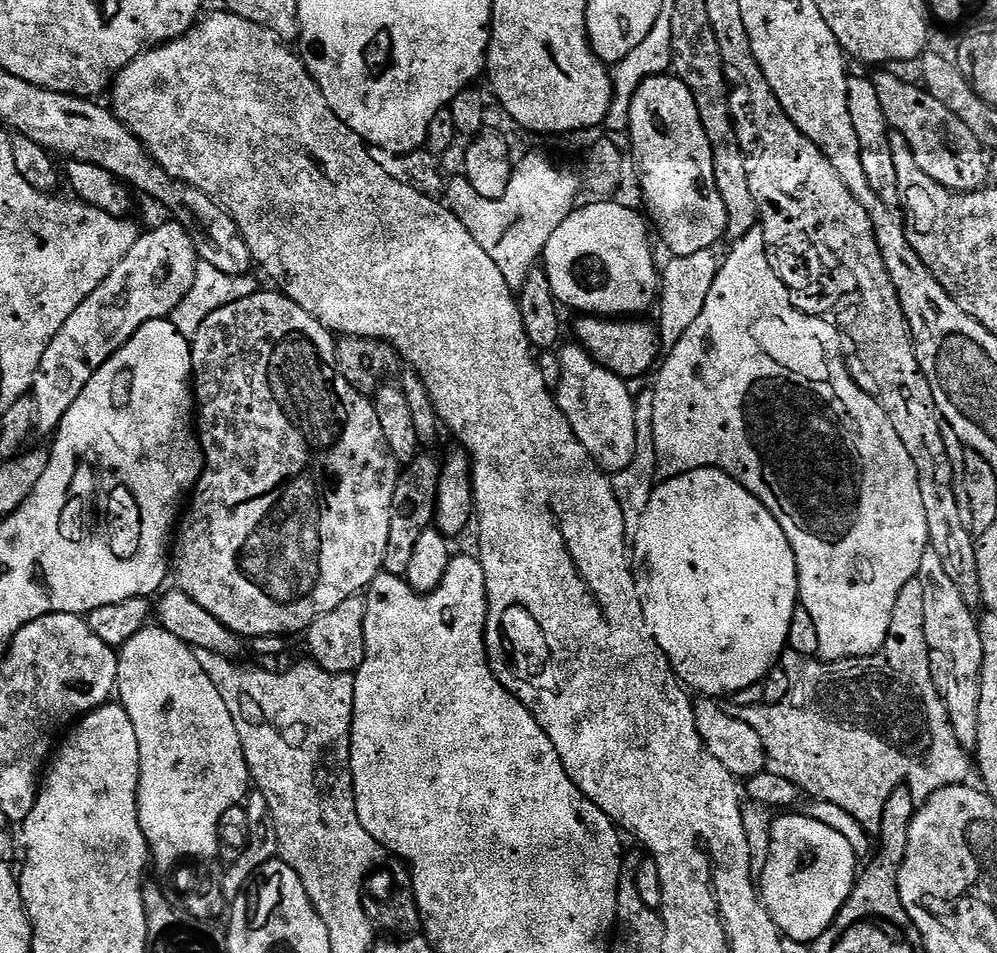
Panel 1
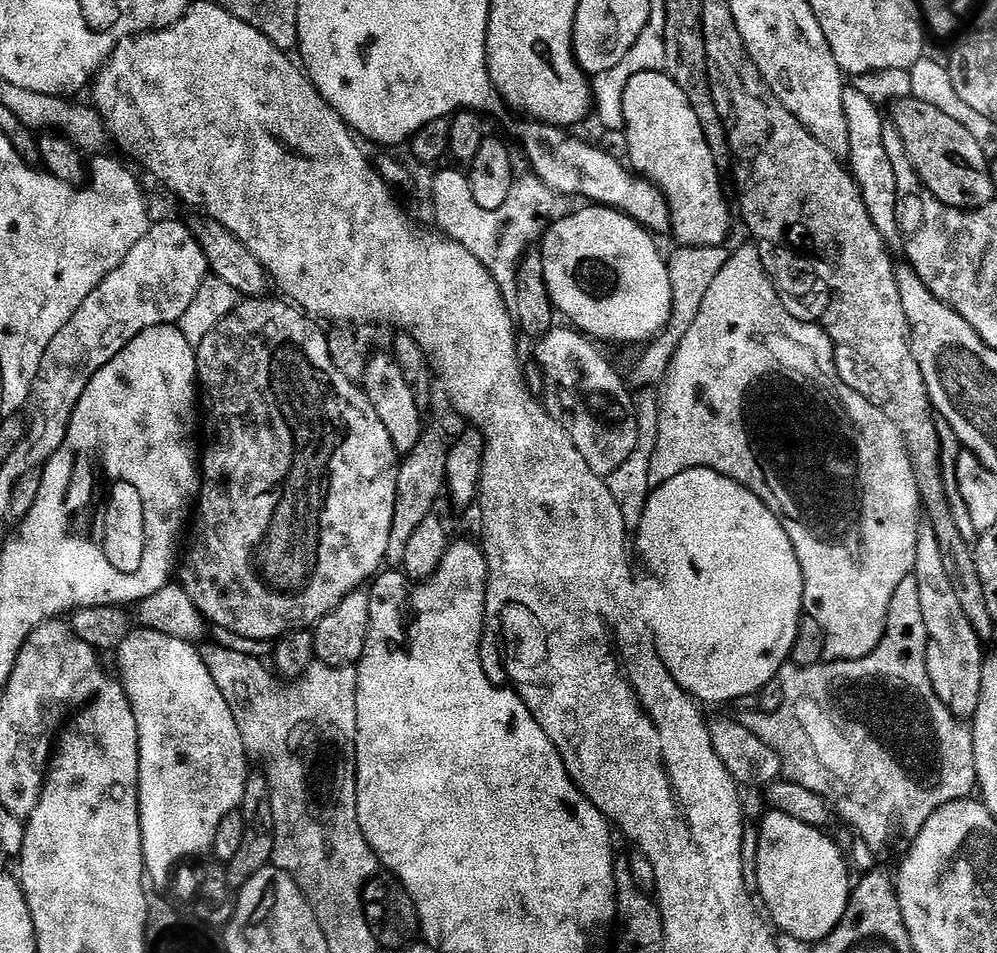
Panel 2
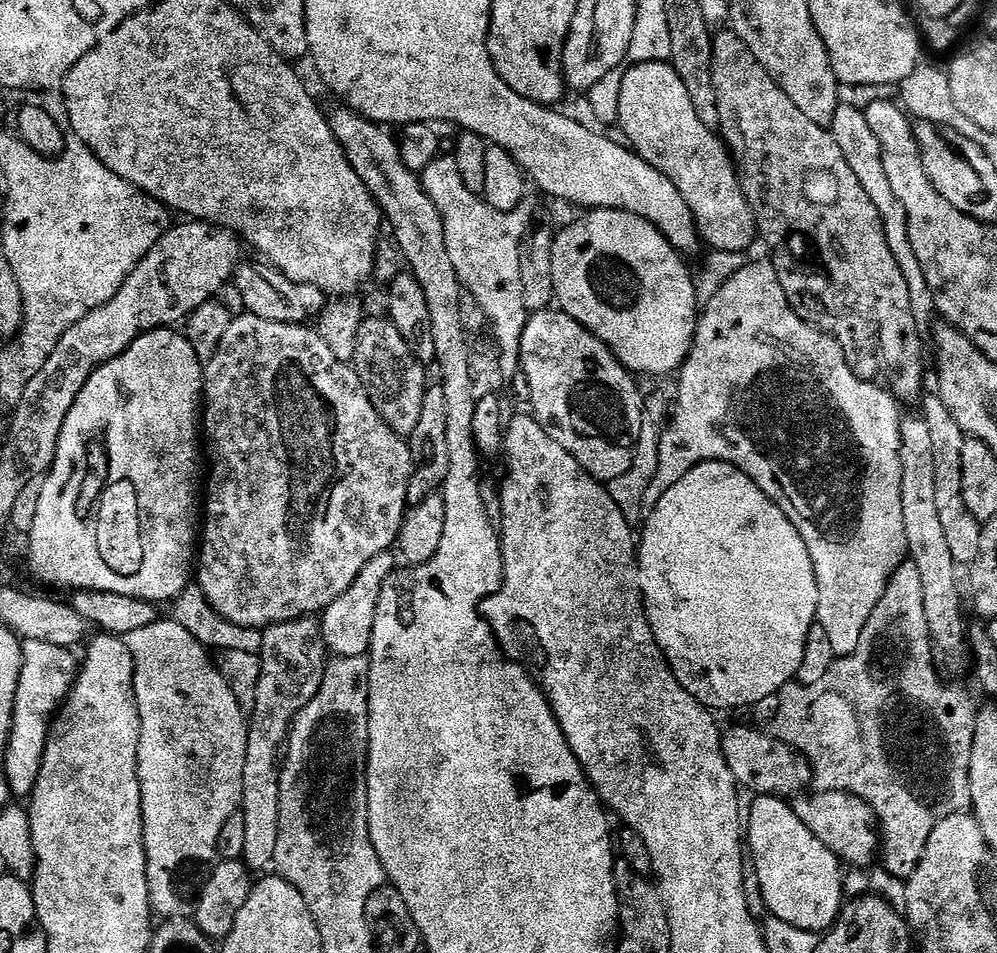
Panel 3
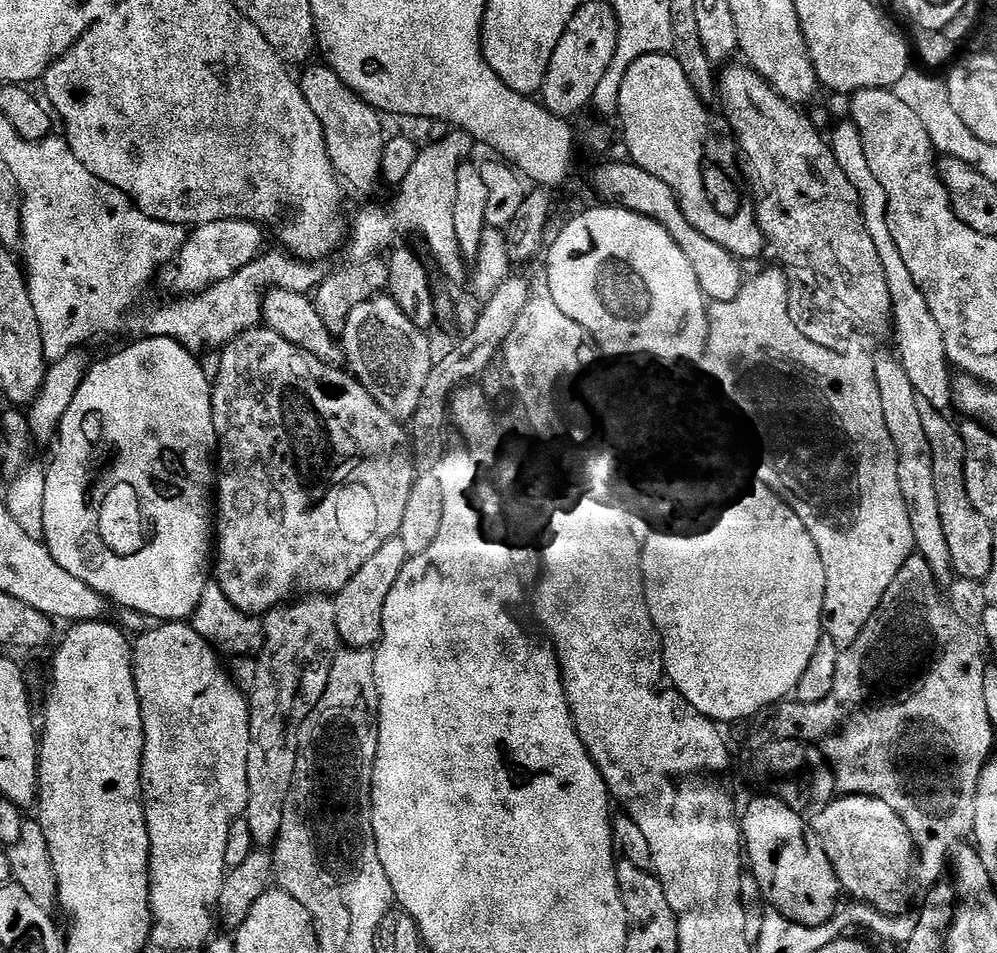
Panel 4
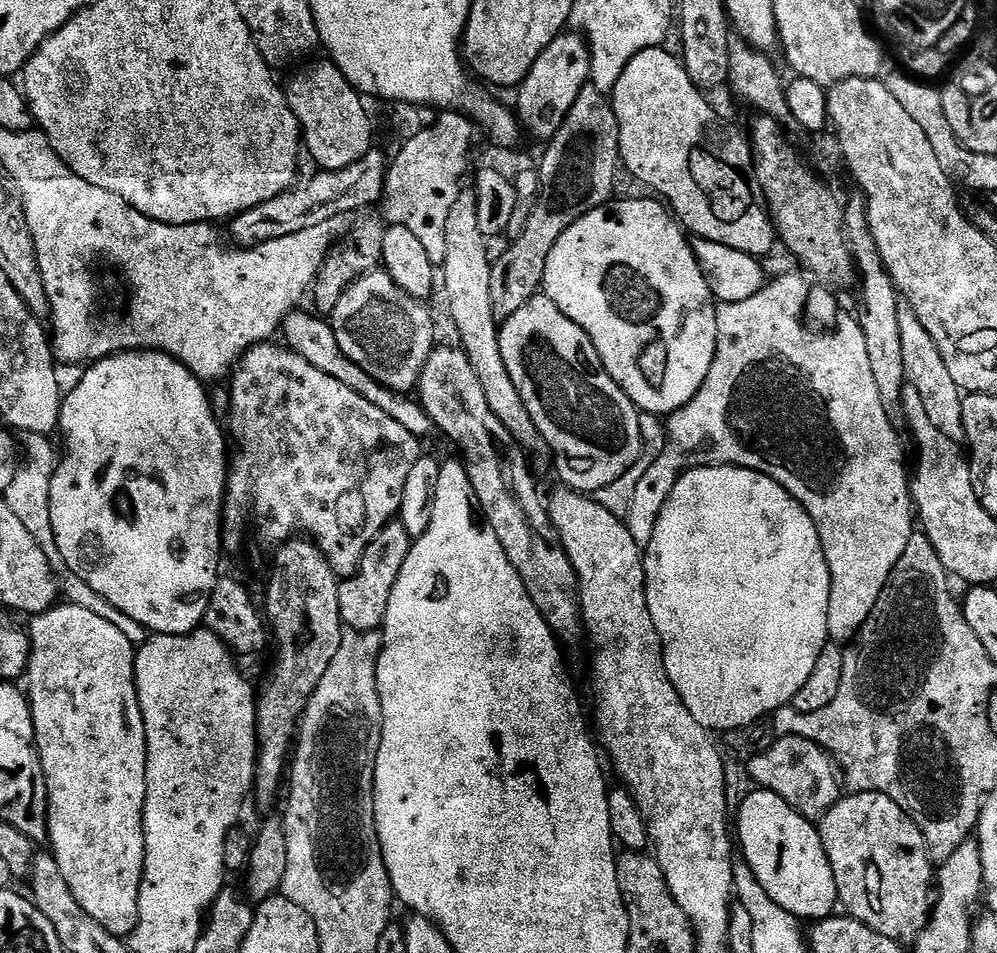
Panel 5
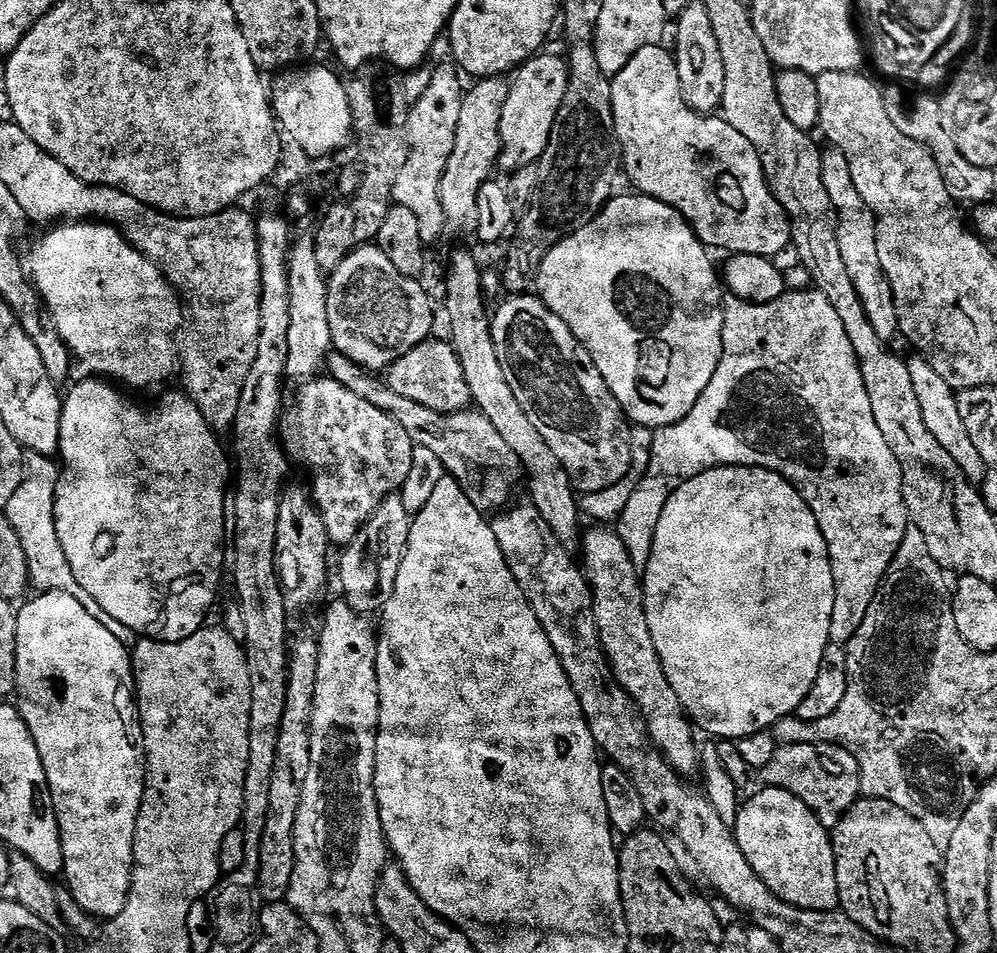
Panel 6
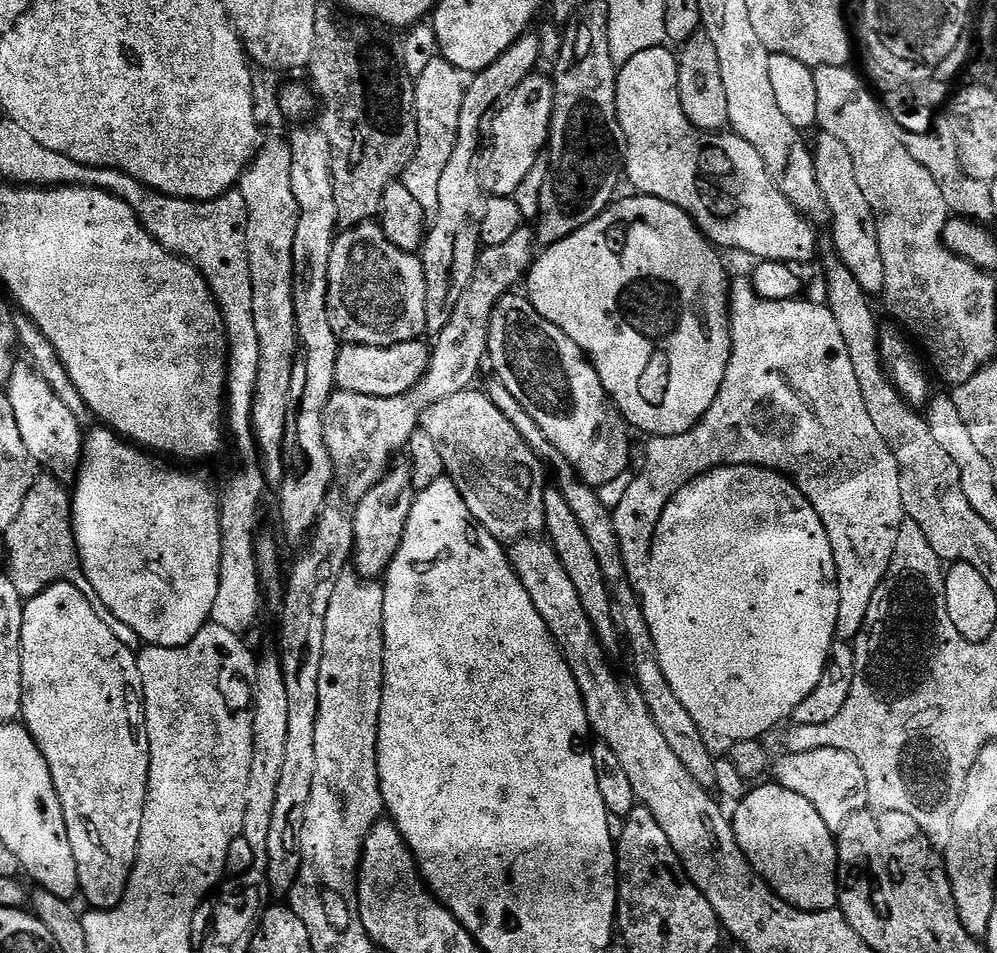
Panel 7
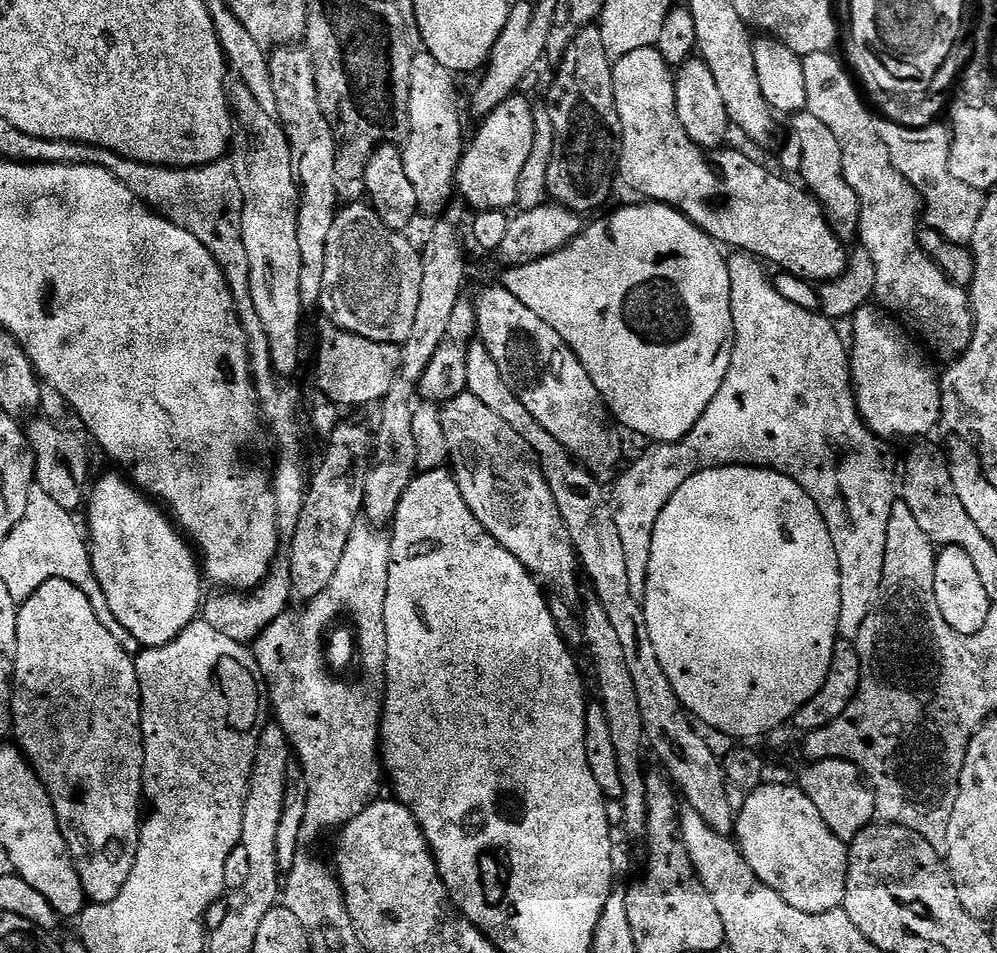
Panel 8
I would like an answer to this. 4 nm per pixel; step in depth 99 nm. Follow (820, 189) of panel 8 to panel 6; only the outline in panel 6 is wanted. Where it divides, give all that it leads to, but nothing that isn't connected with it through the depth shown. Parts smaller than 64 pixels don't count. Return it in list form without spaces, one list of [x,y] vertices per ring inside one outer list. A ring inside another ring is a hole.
[[[840,149],[830,150],[825,153],[824,176],[827,193],[840,216],[838,238],[845,259],[846,268],[850,278],[853,279],[854,288],[865,307],[866,316],[871,326],[877,331],[878,336],[885,342],[899,333],[899,320],[897,318],[896,299],[893,298],[893,288],[890,286],[882,270],[882,262],[878,253],[877,224],[875,213],[872,212],[865,201],[864,195],[854,184],[853,175],[850,173],[849,159]]]

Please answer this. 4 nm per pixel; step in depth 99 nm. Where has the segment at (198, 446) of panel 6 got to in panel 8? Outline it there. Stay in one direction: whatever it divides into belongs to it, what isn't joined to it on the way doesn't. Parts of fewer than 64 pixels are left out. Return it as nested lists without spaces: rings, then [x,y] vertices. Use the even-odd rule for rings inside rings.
[[[123,475],[120,476],[104,476],[100,481],[97,479],[86,504],[92,569],[106,594],[110,615],[118,618],[118,622],[122,622],[122,626],[126,626],[126,630],[130,630],[130,634],[134,634],[134,638],[138,638],[144,648],[166,646],[201,615],[202,601],[206,596],[202,568],[193,545],[181,535],[177,525],[166,515],[165,509],[149,499]]]

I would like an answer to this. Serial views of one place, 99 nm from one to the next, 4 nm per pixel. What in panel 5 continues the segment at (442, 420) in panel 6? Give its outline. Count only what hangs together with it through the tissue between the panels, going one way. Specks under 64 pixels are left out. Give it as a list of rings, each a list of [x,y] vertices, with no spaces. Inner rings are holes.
[[[295,310],[289,313],[283,321],[283,343],[287,347],[291,348],[293,352],[297,352],[302,358],[306,358],[306,362],[310,362],[310,366],[322,370],[322,374],[330,374],[330,378],[338,378],[338,382],[342,382],[342,386],[350,386],[350,390],[354,390],[354,394],[366,398],[366,402],[374,402],[374,406],[378,406],[378,410],[390,414],[390,418],[394,418],[394,422],[402,422],[402,426],[406,426],[406,430],[410,430],[410,434],[414,434],[418,438],[425,438],[424,436],[434,432],[433,422],[428,417],[428,411],[425,410],[423,404],[417,402],[411,395],[395,392],[382,386],[373,376],[366,374],[366,370],[362,370],[362,366],[350,362],[350,358],[346,358],[346,354],[342,354],[342,350],[338,346],[338,338],[334,334],[331,323],[319,315],[311,316],[310,313],[302,311]]]

